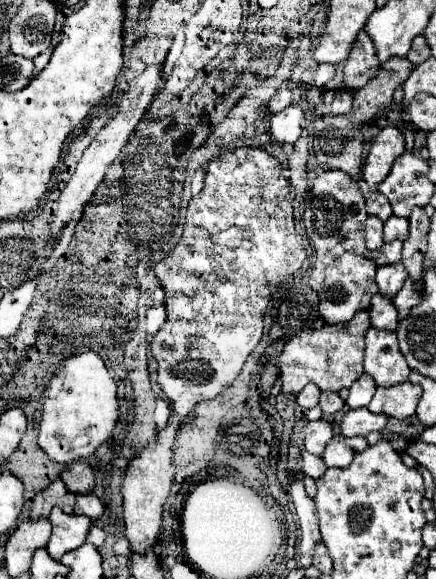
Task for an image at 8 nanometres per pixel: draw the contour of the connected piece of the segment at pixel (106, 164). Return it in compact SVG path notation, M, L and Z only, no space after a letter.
M149 67L147 71L143 71L141 75L137 75L135 79L129 81L127 89L123 91L121 95L121 101L119 101L119 113L97 133L97 137L91 141L91 145L85 149L79 165L77 165L77 171L73 173L73 177L69 179L69 183L65 185L61 197L59 197L59 211L55 215L55 221L51 225L51 237L57 237L73 219L77 219L83 209L91 203L95 191L99 189L99 185L103 183L105 179L105 173L109 171L111 163L121 155L123 147L127 145L129 137L133 135L135 127L139 125L139 121L143 119L147 107L151 105L153 97L155 97L155 91L157 91L157 83L161 79L161 67Z

